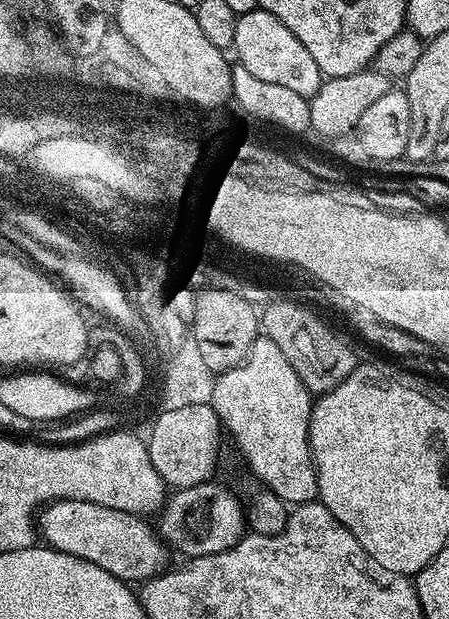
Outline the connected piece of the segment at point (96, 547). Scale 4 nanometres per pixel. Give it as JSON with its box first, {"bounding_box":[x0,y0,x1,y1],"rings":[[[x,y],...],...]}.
{"bounding_box":[38,501,170,583],"rings":[[[54,501],[43,510],[38,533],[49,549],[86,559],[86,563],[110,571],[110,575],[125,583],[143,583],[169,568],[170,554],[164,538],[144,521],[147,520],[143,516],[102,507],[98,503]]]}

